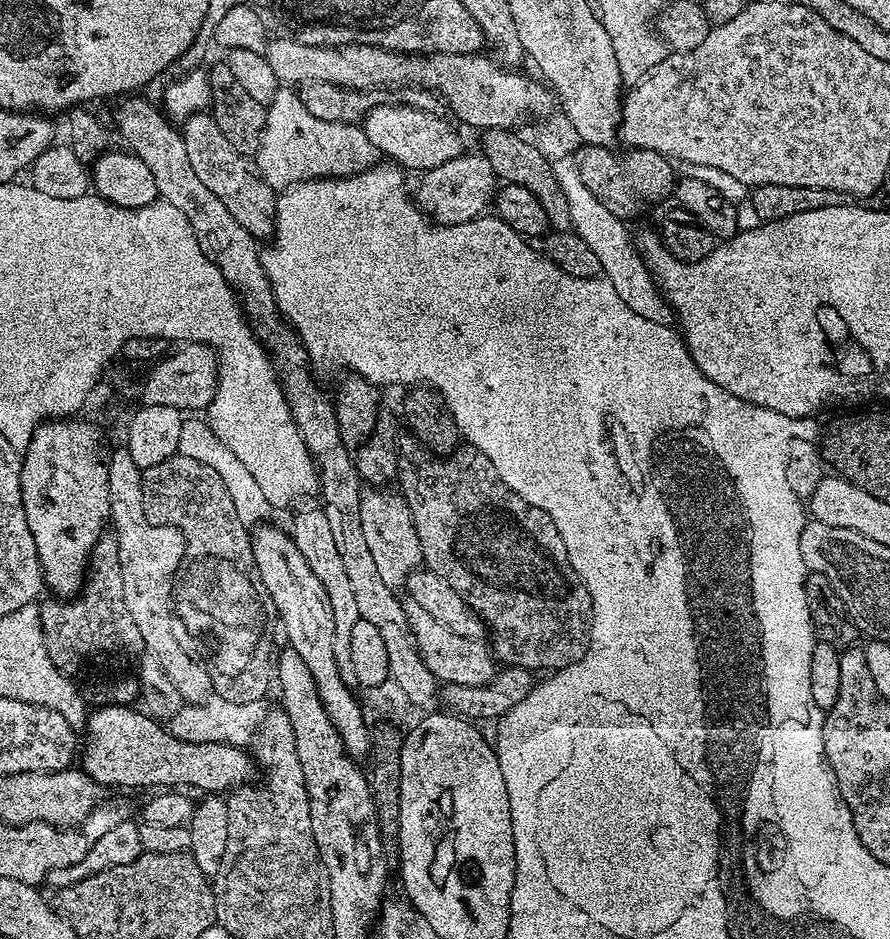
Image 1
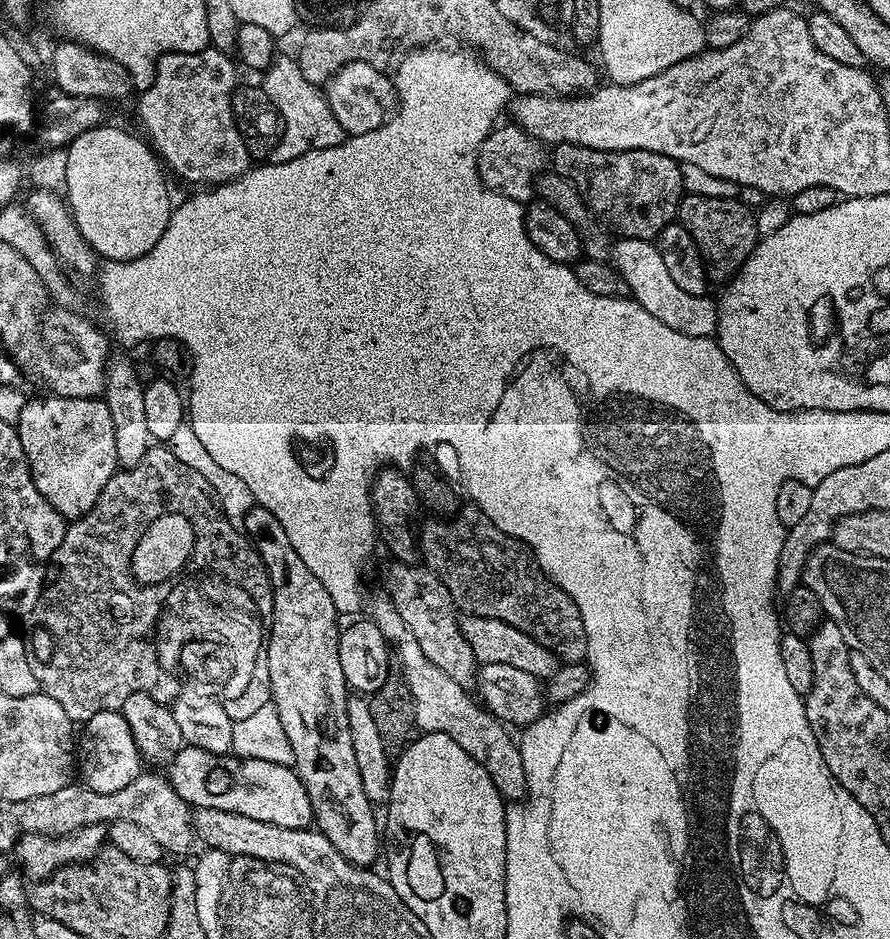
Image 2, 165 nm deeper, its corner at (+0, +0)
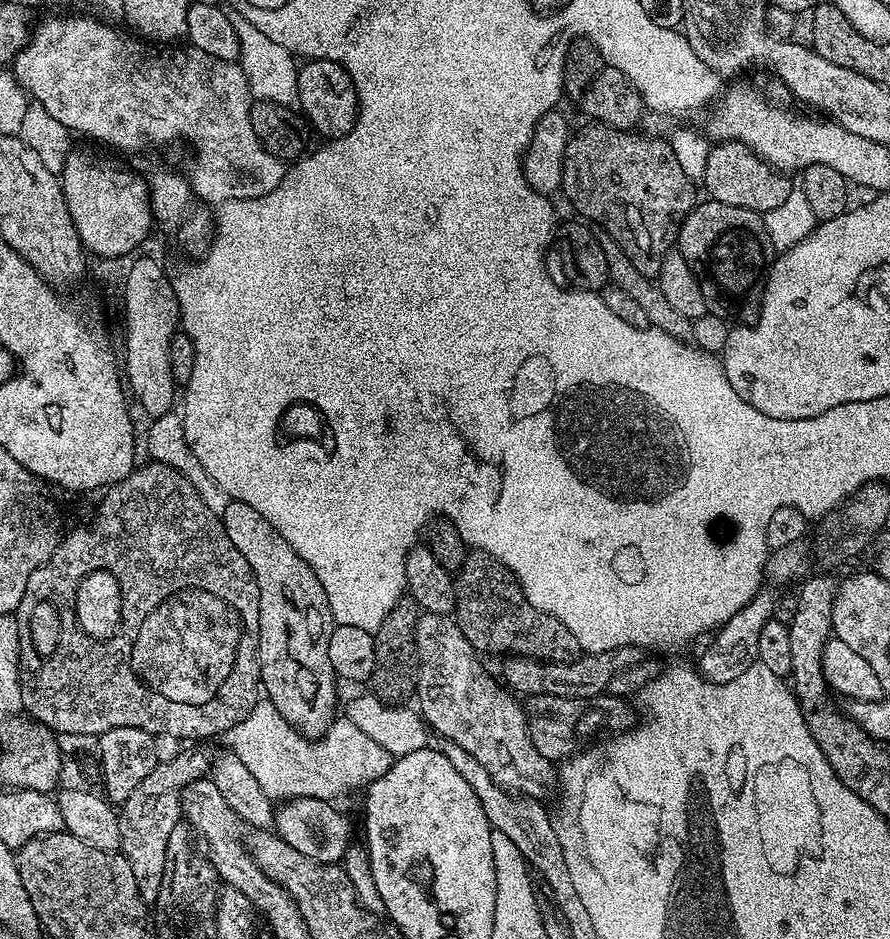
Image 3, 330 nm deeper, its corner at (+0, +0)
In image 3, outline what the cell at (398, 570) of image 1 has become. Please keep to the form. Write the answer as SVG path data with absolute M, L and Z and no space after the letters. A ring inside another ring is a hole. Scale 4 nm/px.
M421 615L416 638L419 665L414 696L420 699L418 712L427 727L445 736L443 739L447 743L462 746L466 754L482 762L486 774L490 774L504 791L539 802L545 799L543 796L551 792L553 795L558 788L558 772L553 761L538 754L538 746L534 746L528 733L525 709L498 680L496 685L495 678L484 673L481 657L459 623L451 615Z

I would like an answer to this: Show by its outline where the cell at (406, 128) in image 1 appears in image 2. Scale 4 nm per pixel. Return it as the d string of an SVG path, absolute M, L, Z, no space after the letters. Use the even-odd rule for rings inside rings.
M352 61L337 70L326 83L326 95L334 118L338 118L338 126L342 126L348 136L378 130L391 119L398 103L393 77L387 71L360 61Z

